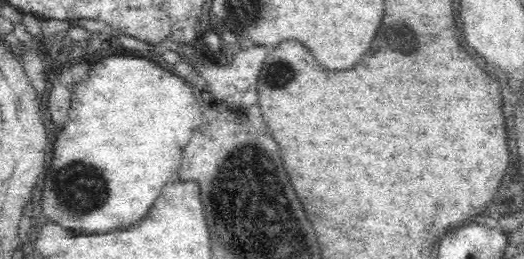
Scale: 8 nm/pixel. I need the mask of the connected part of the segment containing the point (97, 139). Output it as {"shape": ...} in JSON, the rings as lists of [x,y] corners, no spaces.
{"shape":[[[115,55],[115,57],[105,57],[99,60],[99,63],[93,65],[72,91],[69,119],[57,131],[55,155],[53,155],[53,161],[51,161],[51,169],[47,171],[47,177],[45,177],[45,187],[43,187],[43,197],[41,197],[41,209],[43,209],[45,218],[49,223],[59,225],[59,227],[67,230],[73,229],[73,231],[83,233],[83,235],[87,235],[87,233],[107,233],[107,231],[117,229],[117,227],[129,227],[135,221],[143,219],[149,213],[149,209],[155,205],[163,187],[169,181],[179,179],[175,173],[181,165],[183,147],[187,145],[193,130],[201,125],[203,110],[204,107],[200,103],[200,98],[196,90],[189,84],[188,79],[178,76],[171,68],[163,69],[163,66],[161,67],[146,58],[129,55]]]}

